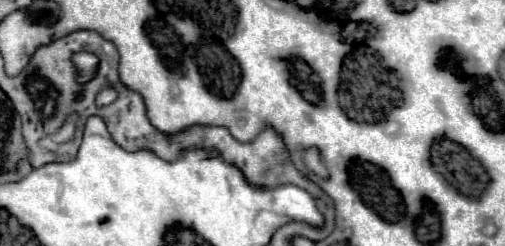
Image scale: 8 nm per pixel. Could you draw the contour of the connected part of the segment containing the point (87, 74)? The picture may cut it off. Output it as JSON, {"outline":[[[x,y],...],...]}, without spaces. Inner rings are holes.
{"outline":[[[76,53],[76,55],[72,57],[72,63],[74,63],[76,71],[78,71],[76,81],[78,81],[80,85],[86,85],[88,81],[92,81],[92,79],[96,77],[100,59],[98,59],[96,55],[92,55],[92,53]]]}

